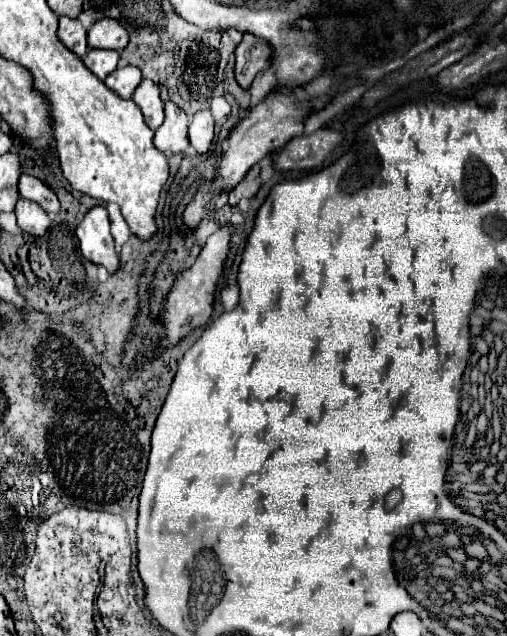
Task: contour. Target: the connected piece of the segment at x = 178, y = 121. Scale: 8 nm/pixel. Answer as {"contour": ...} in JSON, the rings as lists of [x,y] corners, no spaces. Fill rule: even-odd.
{"contour":[[[166,102],[166,120],[154,134],[154,146],[164,154],[188,148],[188,117],[174,102]]]}

